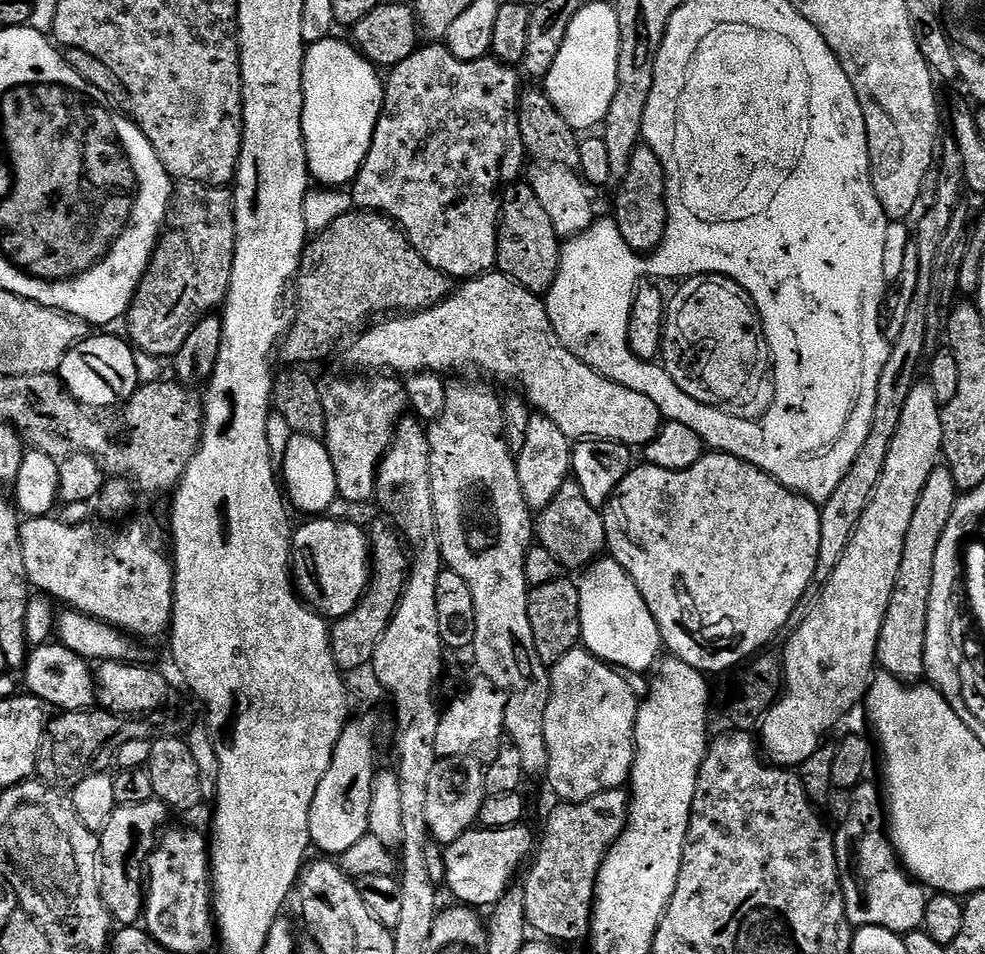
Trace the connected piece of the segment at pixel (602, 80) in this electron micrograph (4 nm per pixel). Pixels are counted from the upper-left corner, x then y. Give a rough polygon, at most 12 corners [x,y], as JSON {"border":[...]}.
{"border":[[585,3],[544,92],[577,133],[603,125],[618,90],[611,3]]}

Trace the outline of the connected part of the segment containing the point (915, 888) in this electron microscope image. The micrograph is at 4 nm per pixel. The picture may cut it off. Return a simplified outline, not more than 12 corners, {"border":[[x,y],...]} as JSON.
{"border":[[882,788],[847,793],[834,828],[846,918],[897,934],[924,926]]}

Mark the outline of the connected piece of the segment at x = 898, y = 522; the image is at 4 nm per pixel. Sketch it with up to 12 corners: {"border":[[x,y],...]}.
{"border":[[912,387],[882,478],[784,652],[759,747],[789,770],[867,697],[902,546],[942,460]]}

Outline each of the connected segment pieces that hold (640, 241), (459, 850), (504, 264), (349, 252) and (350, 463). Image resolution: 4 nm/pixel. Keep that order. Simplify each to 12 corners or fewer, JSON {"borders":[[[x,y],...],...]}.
{"borders":[[[634,150],[619,181],[616,228],[623,247],[659,248],[668,225],[662,162]],[[523,823],[443,849],[446,888],[488,910],[534,852]],[[531,183],[500,201],[496,268],[547,294],[562,237]],[[382,212],[305,243],[278,345],[308,366],[373,318],[452,295]],[[399,379],[321,383],[339,499],[376,494],[409,411]]]}

